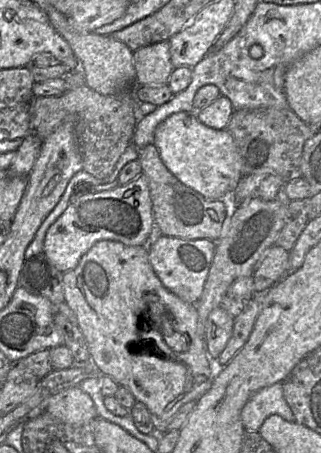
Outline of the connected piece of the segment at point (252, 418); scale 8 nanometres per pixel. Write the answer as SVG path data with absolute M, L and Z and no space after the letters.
M275 383L255 392L242 408L240 418L246 432L259 432L270 415L278 415L288 422L295 422L295 417L284 399L282 383Z

